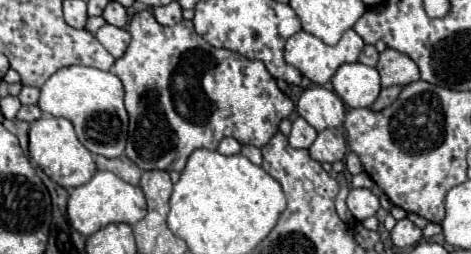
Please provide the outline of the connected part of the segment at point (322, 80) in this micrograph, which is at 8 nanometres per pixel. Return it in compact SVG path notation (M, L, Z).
M347 30L347 32L343 34L343 38L339 40L339 44L335 44L335 46L323 44L323 42L321 42L319 38L315 38L313 34L297 32L297 34L293 34L293 36L287 40L287 46L285 46L285 62L291 64L291 66L295 66L303 76L307 76L309 80L313 80L315 84L323 86L323 84L327 84L327 82L333 78L333 74L337 72L337 68L339 68L341 64L357 62L357 58L359 58L359 54L361 54L363 48L365 48L363 38L361 38L355 30Z

